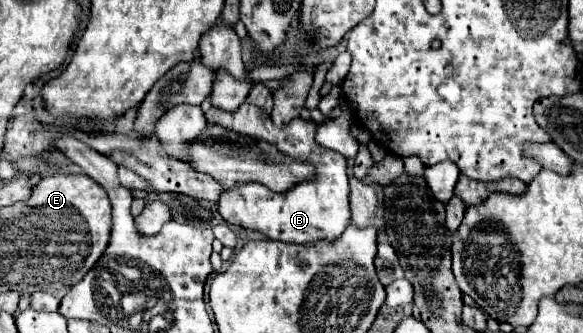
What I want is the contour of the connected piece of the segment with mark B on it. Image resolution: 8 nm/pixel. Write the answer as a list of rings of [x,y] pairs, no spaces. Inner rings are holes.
[[[243,102],[235,114],[227,114],[225,110],[215,110],[215,106],[205,112],[207,122],[219,124],[235,134],[243,134],[255,140],[265,140],[271,142],[281,154],[303,160],[309,166],[313,166],[315,176],[311,180],[299,182],[291,186],[287,192],[273,192],[267,190],[267,186],[259,182],[247,182],[233,186],[229,190],[223,190],[223,198],[217,202],[219,214],[237,226],[257,230],[265,234],[271,240],[281,240],[281,242],[315,242],[319,238],[325,240],[335,240],[337,236],[343,234],[347,224],[351,222],[349,214],[349,184],[347,184],[347,158],[339,152],[327,150],[315,142],[317,134],[317,122],[313,120],[301,120],[293,118],[289,124],[277,128],[271,122],[269,114],[263,114],[259,106],[251,106],[249,102]]]

